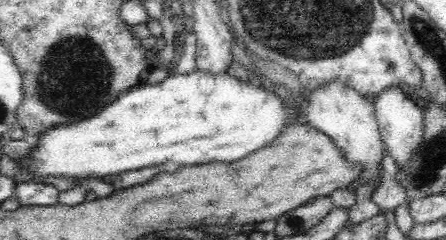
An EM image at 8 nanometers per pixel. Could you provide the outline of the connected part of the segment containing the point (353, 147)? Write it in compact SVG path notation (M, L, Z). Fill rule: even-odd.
M330 80L329 84L322 84L322 88L312 89L308 108L304 109L310 125L320 132L326 133L326 136L333 140L339 152L343 154L343 157L346 157L346 161L362 168L362 176L359 176L357 180L359 184L354 185L354 188L368 185L375 179L379 179L380 184L373 191L375 193L375 190L382 185L382 162L385 148L375 117L375 106L372 106L372 102L368 104L364 95L360 95L354 91L354 88L348 87L341 80Z

